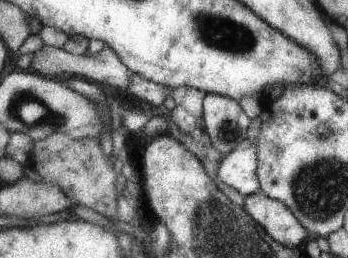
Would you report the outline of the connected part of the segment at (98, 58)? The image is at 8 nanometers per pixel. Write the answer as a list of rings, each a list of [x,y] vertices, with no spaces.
[[[45,44],[43,48],[33,54],[34,59],[30,69],[46,77],[74,75],[73,77],[90,79],[92,82],[108,83],[108,85],[113,85],[121,89],[126,89],[129,79],[132,77],[131,71],[122,63],[122,58],[112,46],[106,47],[104,51],[97,54],[79,56],[69,53],[64,48]]]

